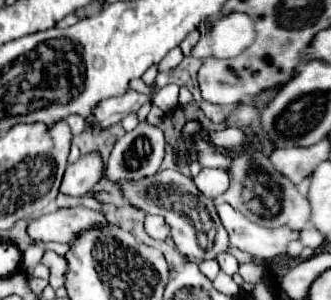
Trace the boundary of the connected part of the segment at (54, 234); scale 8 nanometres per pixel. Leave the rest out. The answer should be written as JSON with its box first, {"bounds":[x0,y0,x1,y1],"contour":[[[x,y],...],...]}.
{"bounds":[29,206,107,242],"contour":[[[83,206],[75,208],[59,208],[51,214],[43,214],[29,224],[29,236],[35,240],[55,240],[55,242],[75,242],[79,232],[87,232],[87,228],[105,228],[107,216],[101,210],[91,210]]]}

